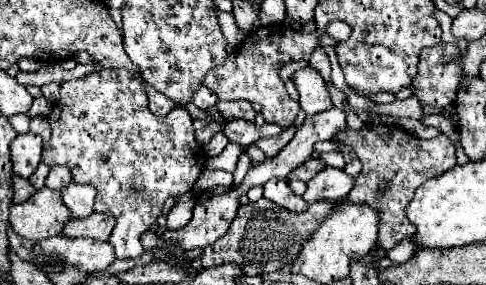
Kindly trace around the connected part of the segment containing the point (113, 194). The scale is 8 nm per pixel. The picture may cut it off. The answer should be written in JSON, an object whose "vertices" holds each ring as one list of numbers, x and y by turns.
{"vertices":[[101,69,75,81,61,83,61,97,47,115,51,123,51,139,43,149,43,163,49,167,65,165,73,181,89,183,97,189,95,211,115,217,115,229,109,243,119,259,139,257,143,253,141,233,145,233,163,213,163,203,171,195,191,191,203,169,203,149,195,141,195,127,191,115,177,107,167,117,155,117,147,107,147,93,137,71,129,69]]}

